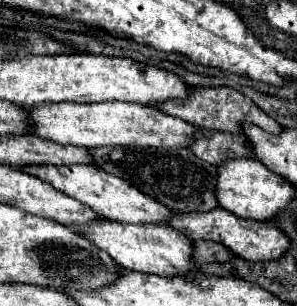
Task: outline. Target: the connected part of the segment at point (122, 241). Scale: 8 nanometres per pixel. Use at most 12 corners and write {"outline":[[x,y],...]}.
{"outline":[[110,219],[72,231],[130,271],[226,277],[230,265],[194,267],[192,241],[168,225]]}

